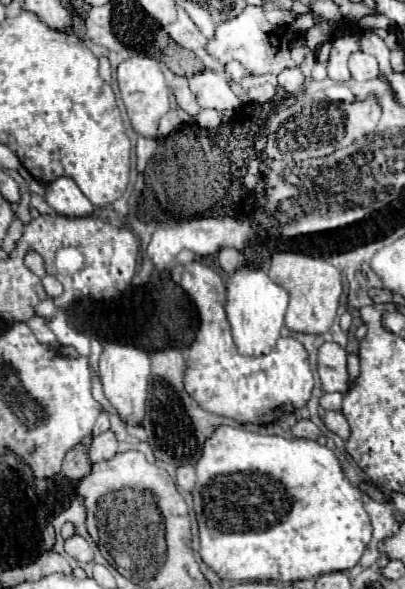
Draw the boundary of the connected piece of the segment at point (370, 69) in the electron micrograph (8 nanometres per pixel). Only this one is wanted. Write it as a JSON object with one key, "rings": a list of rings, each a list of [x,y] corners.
{"rings":[[[355,52],[349,58],[349,70],[351,70],[351,76],[355,80],[369,80],[369,78],[379,76],[377,60],[373,56],[369,56],[369,54],[363,54],[363,52]]]}

